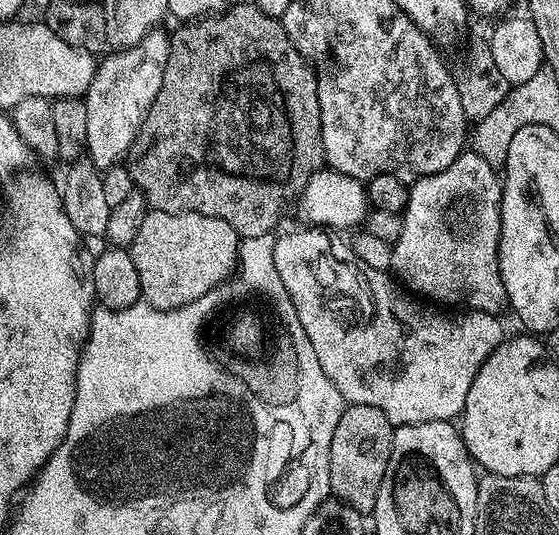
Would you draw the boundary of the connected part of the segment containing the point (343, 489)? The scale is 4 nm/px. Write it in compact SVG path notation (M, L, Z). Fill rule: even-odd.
M346 404L340 414L340 422L336 422L336 434L332 434L329 439L331 493L360 513L373 513L376 506L376 498L380 495L380 482L384 482L384 474L388 470L388 462L392 454L394 429L395 425L388 422L384 410L376 410L376 406Z

